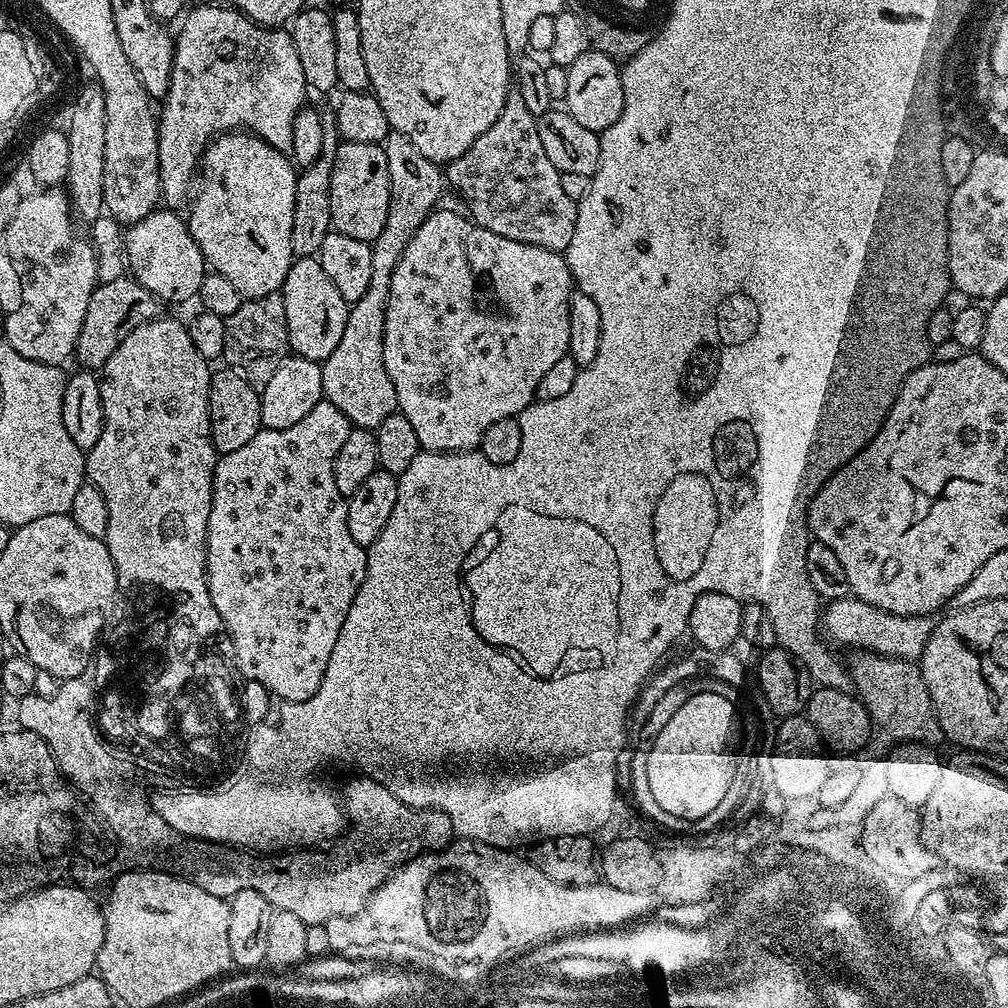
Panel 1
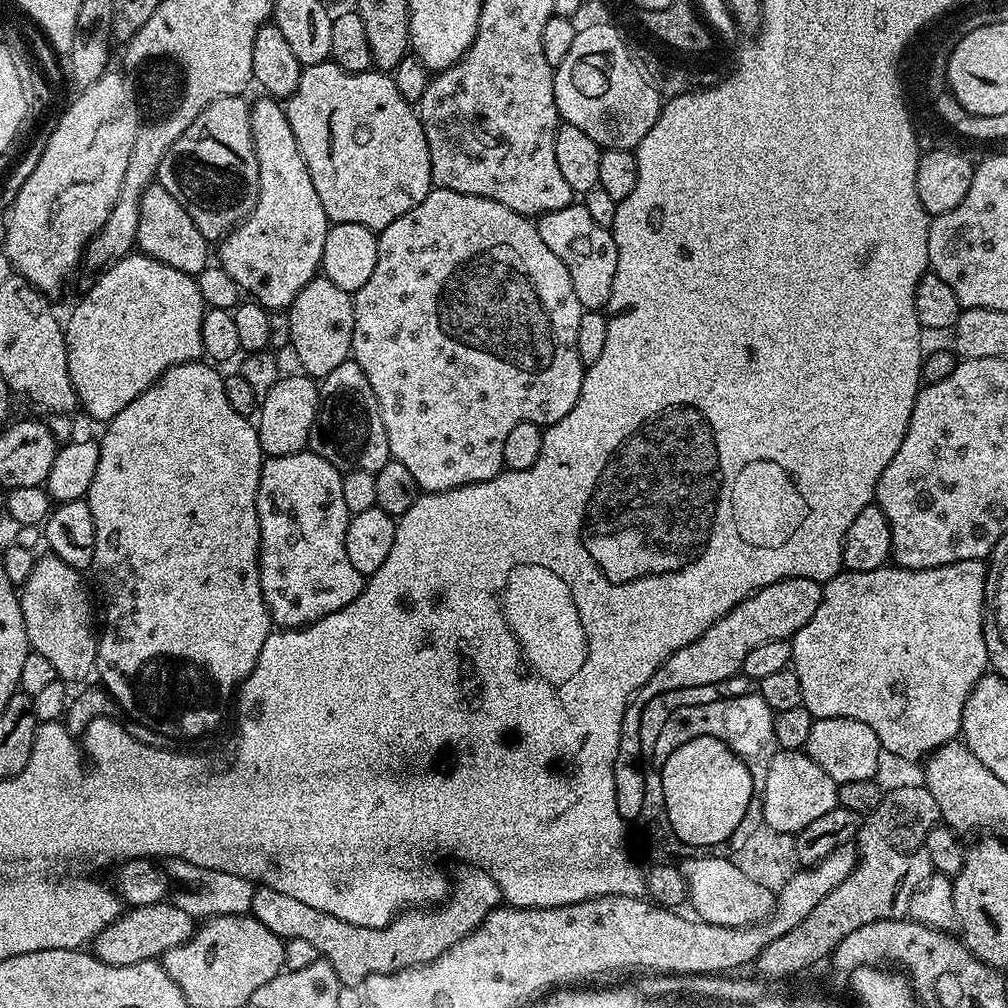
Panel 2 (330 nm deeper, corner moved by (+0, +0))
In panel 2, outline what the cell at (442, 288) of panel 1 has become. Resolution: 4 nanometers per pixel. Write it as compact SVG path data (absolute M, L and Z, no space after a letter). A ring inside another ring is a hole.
M433 187L428 196L422 198L422 202L418 202L418 206L414 206L414 210L406 210L406 214L402 214L402 218L394 218L394 222L390 222L390 226L379 229L378 262L374 262L374 274L370 274L366 286L362 286L353 295L352 305L354 306L354 334L352 335L351 359L356 360L358 366L362 366L362 374L366 374L366 378L370 381L370 386L378 398L378 406L382 414L382 426L386 426L386 438L392 451L391 459L402 462L402 466L406 466L406 470L410 470L410 474L414 474L414 482L418 482L418 486L424 492L445 492L446 490L454 490L458 486L492 480L504 468L502 446L506 446L506 437L510 434L510 430L514 430L514 426L518 426L518 422L534 422L541 426L547 426L566 418L566 414L570 414L570 410L574 410L574 402L578 402L578 394L582 390L586 367L578 358L578 318L582 318L585 309L581 308L578 298L574 294L574 282L570 282L570 274L566 271L566 266L562 266L562 258L557 258L554 250L550 250L550 246L546 246L546 242L542 242L542 234L538 234L536 224L529 217L502 206L502 202L494 202L490 198L467 196L466 194L458 194L454 190Z

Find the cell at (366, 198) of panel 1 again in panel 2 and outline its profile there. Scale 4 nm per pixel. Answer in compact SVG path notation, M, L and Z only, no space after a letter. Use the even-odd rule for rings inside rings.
M331 62L309 64L298 78L298 90L286 101L286 111L290 130L294 130L310 170L310 182L314 182L322 210L326 210L332 224L357 224L379 230L390 226L394 218L402 218L406 210L414 210L432 191L430 146L426 146L420 113L413 101L400 93L389 73L347 72Z

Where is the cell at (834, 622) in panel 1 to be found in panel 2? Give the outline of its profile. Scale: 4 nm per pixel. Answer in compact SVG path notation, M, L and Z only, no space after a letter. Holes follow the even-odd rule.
M967 560L954 562L946 566L934 566L926 570L910 570L899 566L885 566L878 570L865 572L841 571L839 576L824 584L822 602L818 610L814 610L814 618L793 634L791 667L798 674L798 682L802 682L802 706L817 720L822 718L854 718L858 722L866 722L874 734L878 734L878 742L885 753L901 756L904 760L916 760L927 757L938 746L949 744L961 735L960 723L962 710L970 690L985 675L989 667L988 651L984 641L984 583L988 581L988 570L984 560Z

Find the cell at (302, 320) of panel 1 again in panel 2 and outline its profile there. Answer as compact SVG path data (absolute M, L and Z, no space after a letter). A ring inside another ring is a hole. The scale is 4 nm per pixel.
M322 274L316 275L294 298L294 302L286 310L290 318L290 348L296 351L296 360L303 371L313 378L322 378L334 370L334 366L342 366L342 362L349 359L352 350L352 335L354 334L354 306L353 293L342 290L342 286L334 286Z

